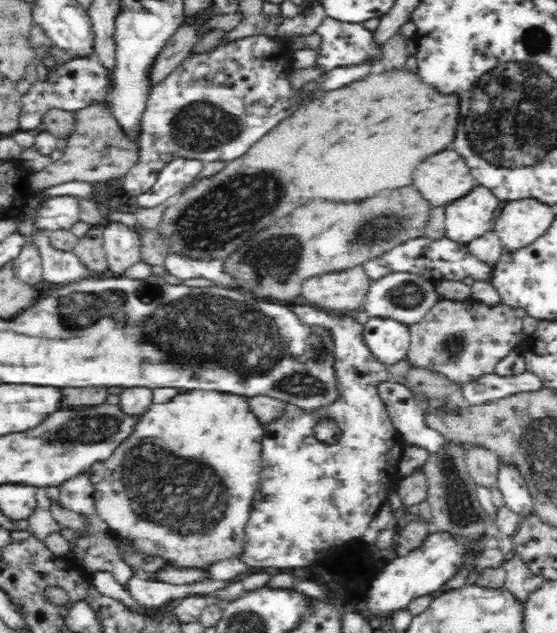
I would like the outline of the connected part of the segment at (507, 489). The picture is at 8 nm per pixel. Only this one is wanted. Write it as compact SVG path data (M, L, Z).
M500 465L497 489L501 491L504 505L518 513L520 519L534 515L534 500L526 487L525 478L517 468Z

